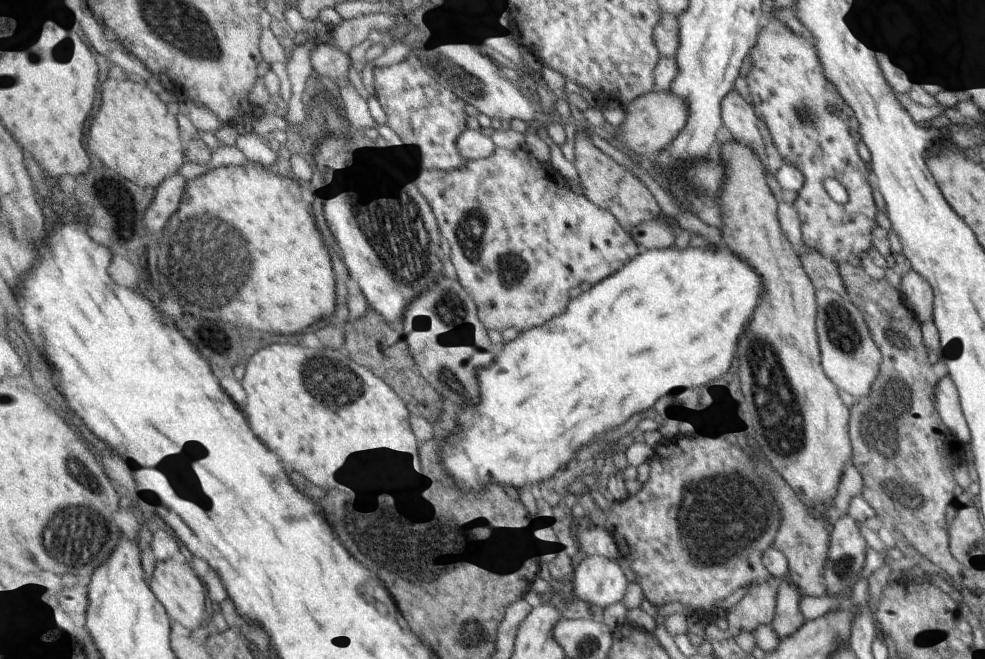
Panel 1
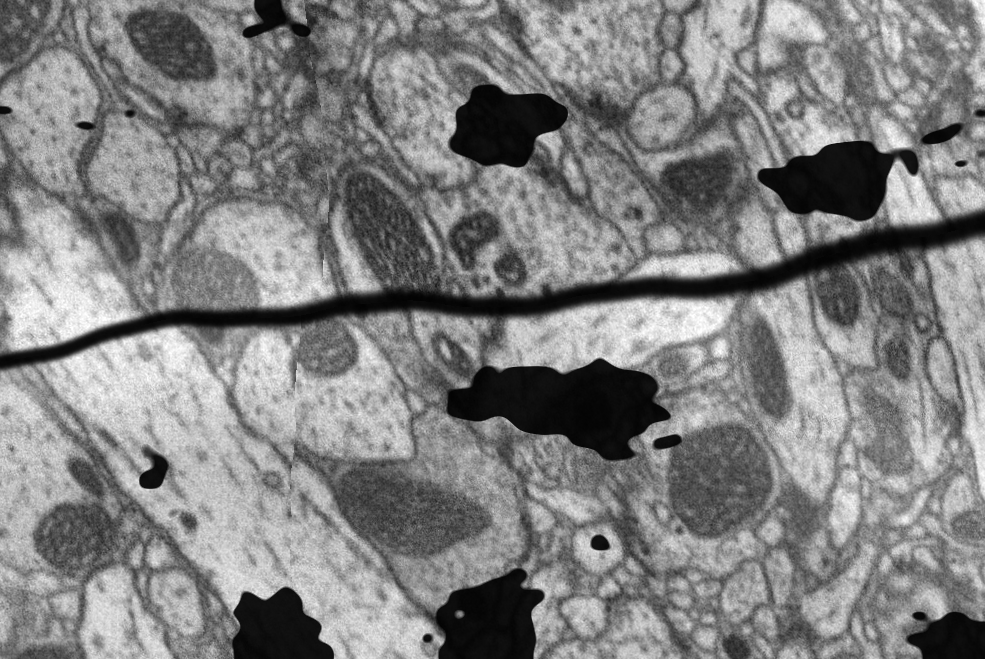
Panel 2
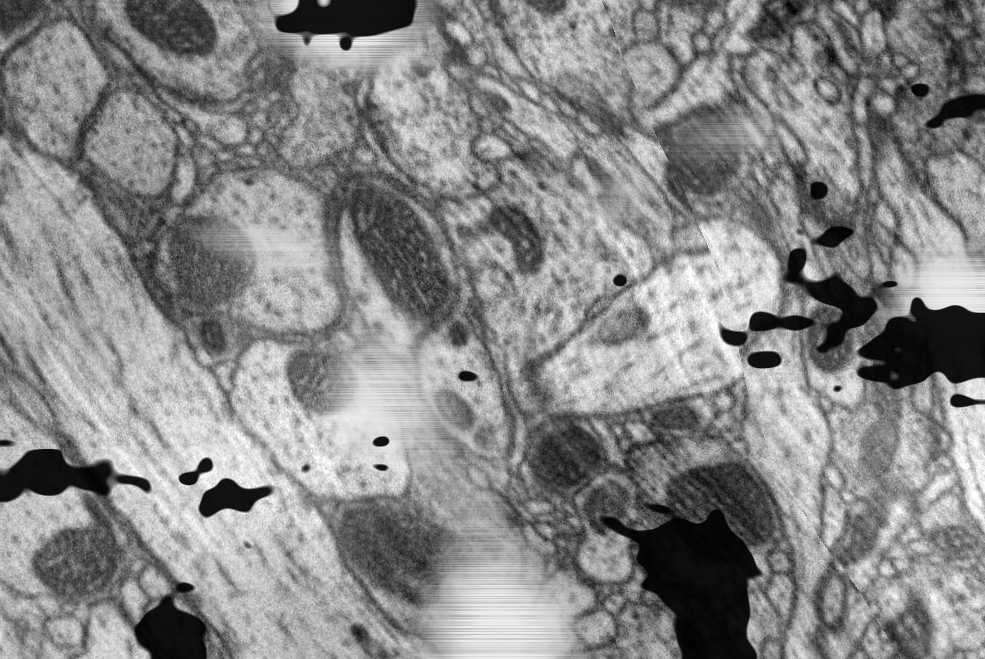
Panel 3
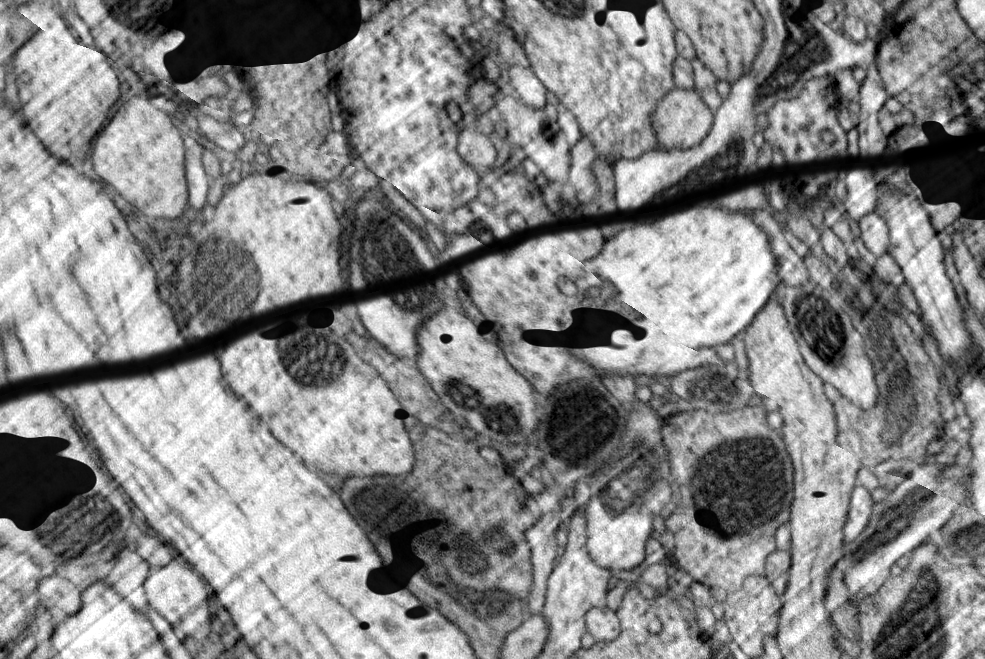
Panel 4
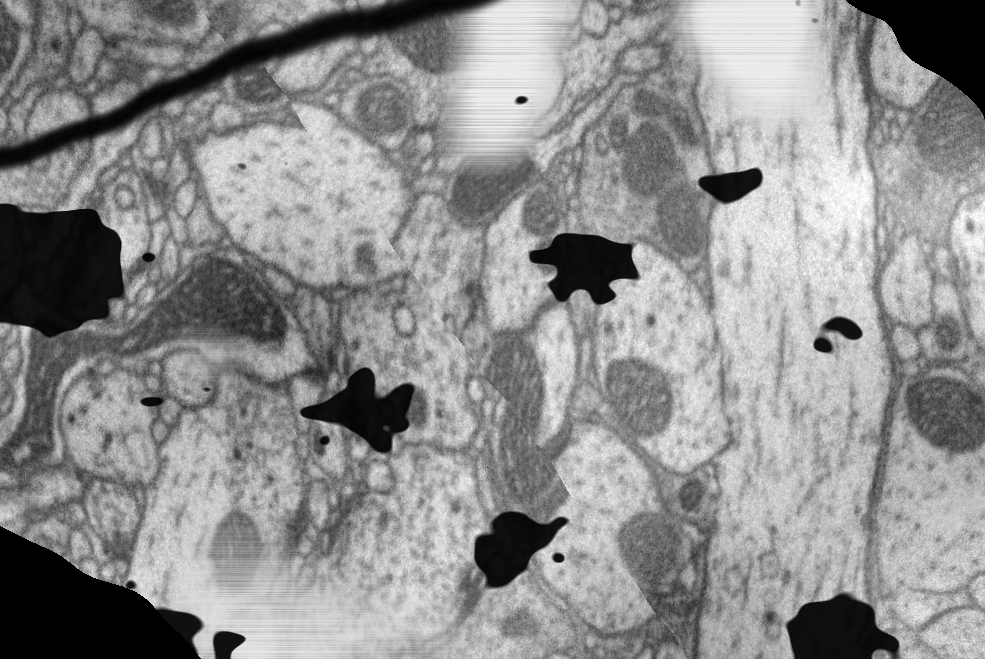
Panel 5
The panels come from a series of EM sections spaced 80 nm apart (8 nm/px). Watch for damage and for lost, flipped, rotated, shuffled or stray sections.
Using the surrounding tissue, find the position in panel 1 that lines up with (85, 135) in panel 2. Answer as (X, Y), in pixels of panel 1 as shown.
(82, 104)

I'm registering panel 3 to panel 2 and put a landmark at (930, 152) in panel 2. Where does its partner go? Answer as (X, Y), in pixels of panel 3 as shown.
(914, 124)

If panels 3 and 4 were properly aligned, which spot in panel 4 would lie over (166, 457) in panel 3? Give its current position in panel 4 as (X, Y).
(166, 424)

